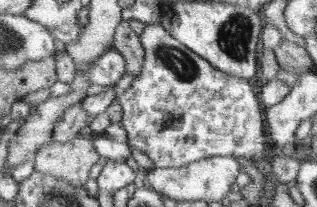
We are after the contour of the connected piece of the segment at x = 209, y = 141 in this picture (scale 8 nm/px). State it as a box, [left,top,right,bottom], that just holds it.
[115,23,273,175]

